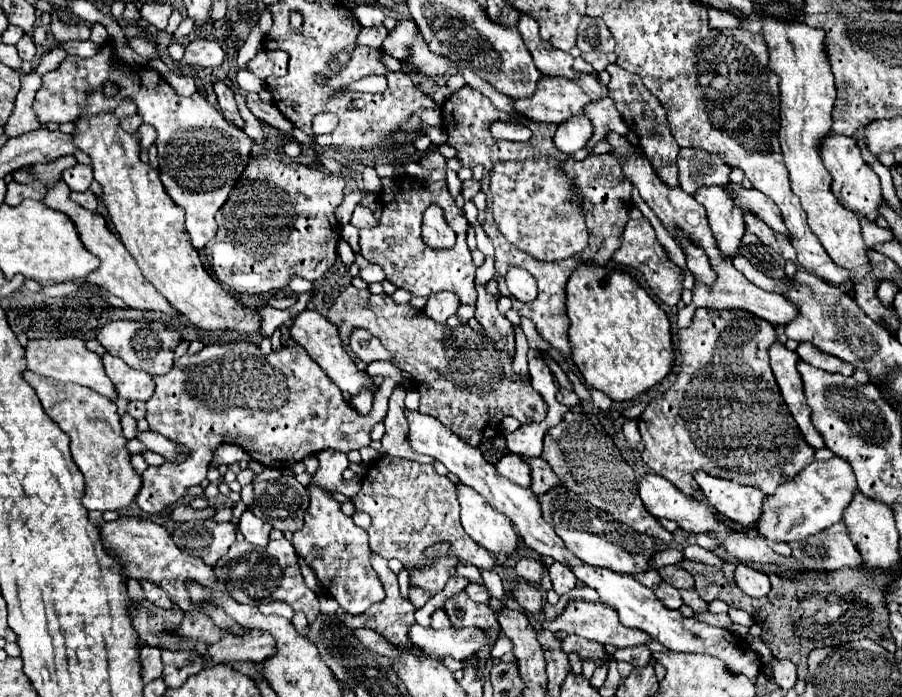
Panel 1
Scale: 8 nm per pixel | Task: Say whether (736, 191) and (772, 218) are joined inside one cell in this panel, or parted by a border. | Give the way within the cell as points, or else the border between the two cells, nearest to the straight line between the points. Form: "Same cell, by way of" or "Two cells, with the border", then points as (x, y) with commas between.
Same cell, by way of (756, 202)

